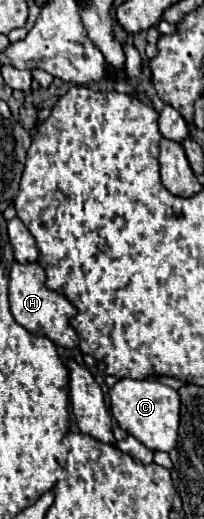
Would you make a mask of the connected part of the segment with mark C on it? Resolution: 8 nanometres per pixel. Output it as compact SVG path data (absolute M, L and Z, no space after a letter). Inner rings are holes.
M119 380L109 390L111 414L123 430L143 442L149 450L169 452L177 442L179 428L179 394L177 390L151 380Z

